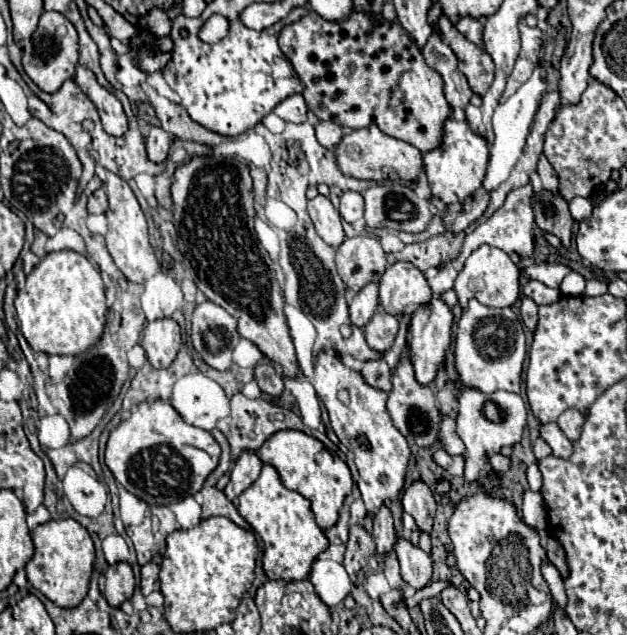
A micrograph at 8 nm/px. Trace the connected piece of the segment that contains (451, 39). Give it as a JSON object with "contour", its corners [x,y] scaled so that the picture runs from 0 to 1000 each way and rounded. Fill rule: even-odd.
{"contour":[[[703,30],[700,36],[707,61],[722,74],[729,93],[732,93],[732,112],[745,121],[748,137],[754,140],[758,150],[770,153],[777,140],[786,131],[786,96],[780,93],[780,83],[770,74],[761,74],[748,68],[726,43],[716,36],[716,30]]]}

